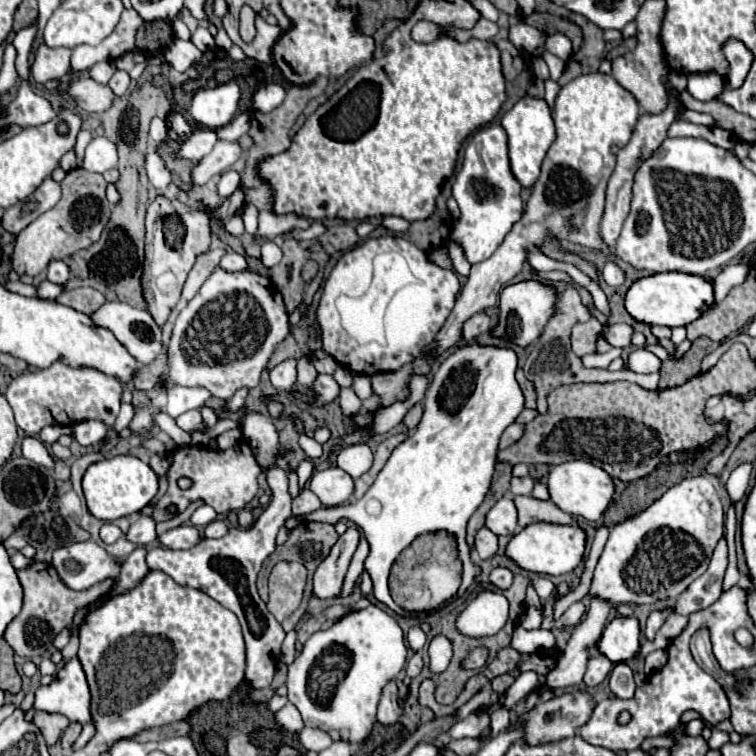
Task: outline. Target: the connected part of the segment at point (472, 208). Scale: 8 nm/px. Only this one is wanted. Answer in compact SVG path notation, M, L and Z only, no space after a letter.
M498 122L480 128L464 150L462 170L456 174L452 196L460 206L460 220L452 228L450 240L458 242L470 264L482 262L494 254L502 244L504 236L510 232L512 224L522 216L522 186L514 178L508 160L508 138Z

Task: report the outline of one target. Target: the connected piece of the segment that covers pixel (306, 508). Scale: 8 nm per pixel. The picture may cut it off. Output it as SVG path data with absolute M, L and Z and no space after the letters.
M304 488L300 490L300 494L292 500L292 512L298 516L298 514L310 514L314 510L322 508L318 496L310 490L310 488Z

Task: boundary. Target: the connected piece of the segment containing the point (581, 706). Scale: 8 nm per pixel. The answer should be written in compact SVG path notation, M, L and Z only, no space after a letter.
M572 692L572 694L564 694L560 698L552 698L548 702L540 702L532 710L520 714L520 724L524 730L522 742L528 746L538 746L538 744L558 742L562 738L574 736L574 728L586 724L592 710L594 710L594 702L590 700L588 694L582 694L582 692Z

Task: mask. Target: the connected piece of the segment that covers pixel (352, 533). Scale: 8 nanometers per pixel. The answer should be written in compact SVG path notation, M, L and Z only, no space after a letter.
M348 528L332 546L330 554L320 562L318 570L314 572L314 594L318 598L332 598L342 592L348 562L352 560L358 540L360 532L356 528Z

